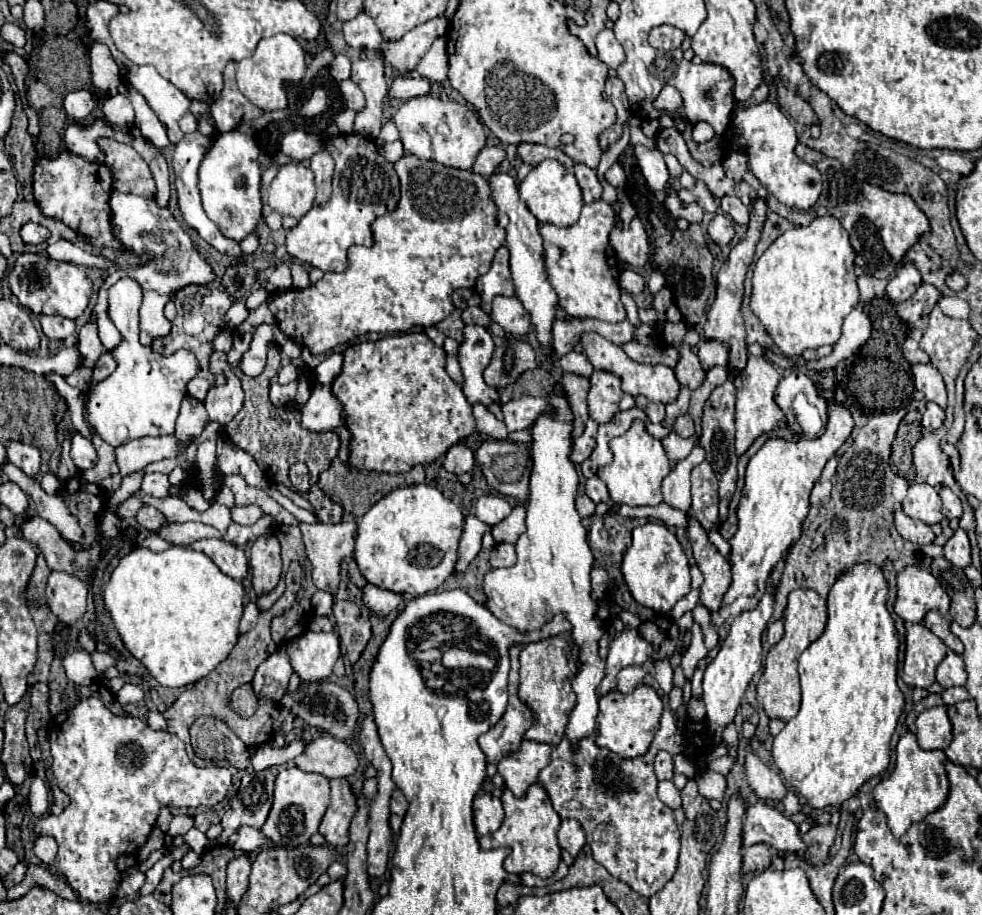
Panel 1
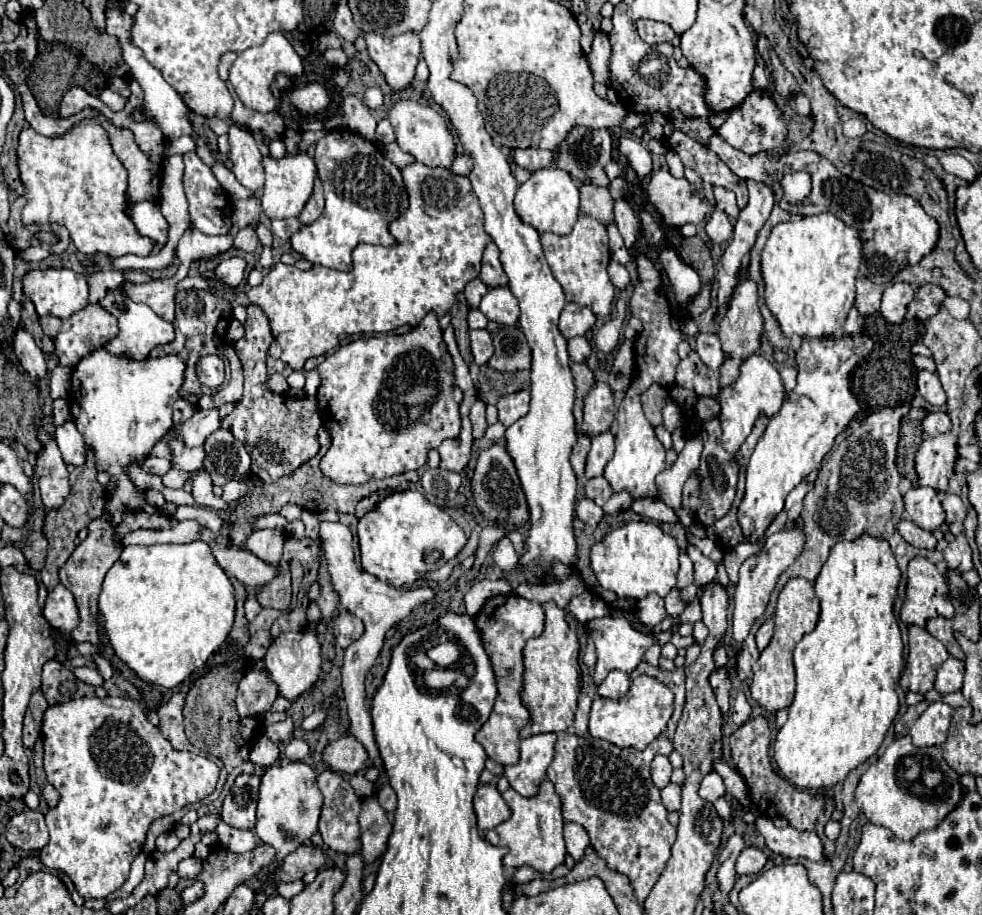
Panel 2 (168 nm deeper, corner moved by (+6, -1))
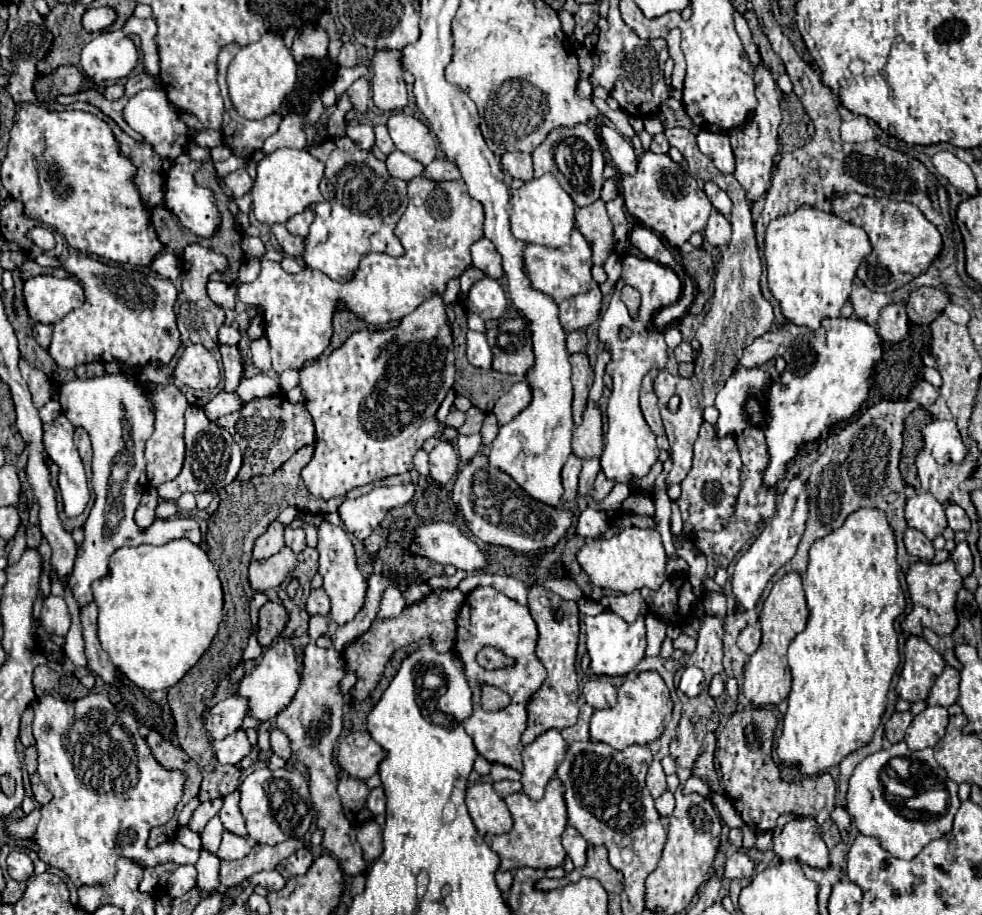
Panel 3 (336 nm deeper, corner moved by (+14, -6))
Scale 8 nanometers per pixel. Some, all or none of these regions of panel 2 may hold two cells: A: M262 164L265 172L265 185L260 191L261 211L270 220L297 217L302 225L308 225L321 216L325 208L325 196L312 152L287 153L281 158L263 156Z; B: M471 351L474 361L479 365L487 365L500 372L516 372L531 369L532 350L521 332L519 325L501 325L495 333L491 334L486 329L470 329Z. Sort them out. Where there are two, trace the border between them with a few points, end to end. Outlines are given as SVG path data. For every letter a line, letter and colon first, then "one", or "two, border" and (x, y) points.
A: two, border (318, 178), (313, 183), (311, 193), (297, 217)
B: two, border (492, 334), (494, 349), (486, 362), (487, 364)

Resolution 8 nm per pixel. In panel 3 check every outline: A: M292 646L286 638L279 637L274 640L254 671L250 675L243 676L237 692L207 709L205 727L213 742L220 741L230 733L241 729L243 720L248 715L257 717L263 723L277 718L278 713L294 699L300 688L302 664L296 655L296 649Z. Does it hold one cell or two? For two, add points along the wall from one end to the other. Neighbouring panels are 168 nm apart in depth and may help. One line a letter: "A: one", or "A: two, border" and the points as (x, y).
A: two, border (237, 691), (248, 700), (248, 714)

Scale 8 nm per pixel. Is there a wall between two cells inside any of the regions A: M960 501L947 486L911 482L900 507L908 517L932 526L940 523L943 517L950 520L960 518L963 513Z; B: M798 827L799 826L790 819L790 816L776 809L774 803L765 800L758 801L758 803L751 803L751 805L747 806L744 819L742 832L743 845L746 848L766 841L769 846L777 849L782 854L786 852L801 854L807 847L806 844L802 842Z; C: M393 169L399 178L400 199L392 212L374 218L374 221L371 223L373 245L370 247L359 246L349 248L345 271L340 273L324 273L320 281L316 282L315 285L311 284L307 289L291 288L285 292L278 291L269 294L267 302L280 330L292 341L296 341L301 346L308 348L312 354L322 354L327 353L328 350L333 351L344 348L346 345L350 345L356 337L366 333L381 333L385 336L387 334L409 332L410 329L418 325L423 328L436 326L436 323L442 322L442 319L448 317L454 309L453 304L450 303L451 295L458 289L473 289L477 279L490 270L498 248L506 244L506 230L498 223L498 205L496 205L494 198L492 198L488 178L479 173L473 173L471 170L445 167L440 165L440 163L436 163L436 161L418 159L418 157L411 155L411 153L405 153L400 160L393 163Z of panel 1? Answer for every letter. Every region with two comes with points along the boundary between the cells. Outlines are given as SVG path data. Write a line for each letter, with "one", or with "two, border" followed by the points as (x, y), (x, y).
A: two, border (938, 487), (941, 502), (943, 516)
B: one
C: one

